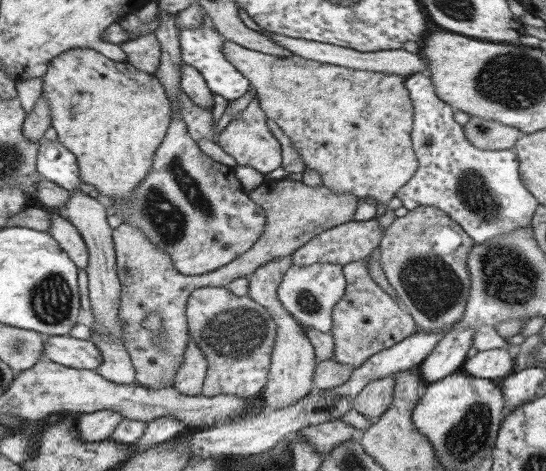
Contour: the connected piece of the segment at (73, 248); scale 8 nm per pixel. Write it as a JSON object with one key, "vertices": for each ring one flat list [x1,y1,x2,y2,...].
{"vertices":[[55,211,50,212,50,227,48,227,47,233,70,257,76,268,86,270,88,251,86,251,86,245,84,245,80,234,74,226,70,225,70,222,66,222]]}

